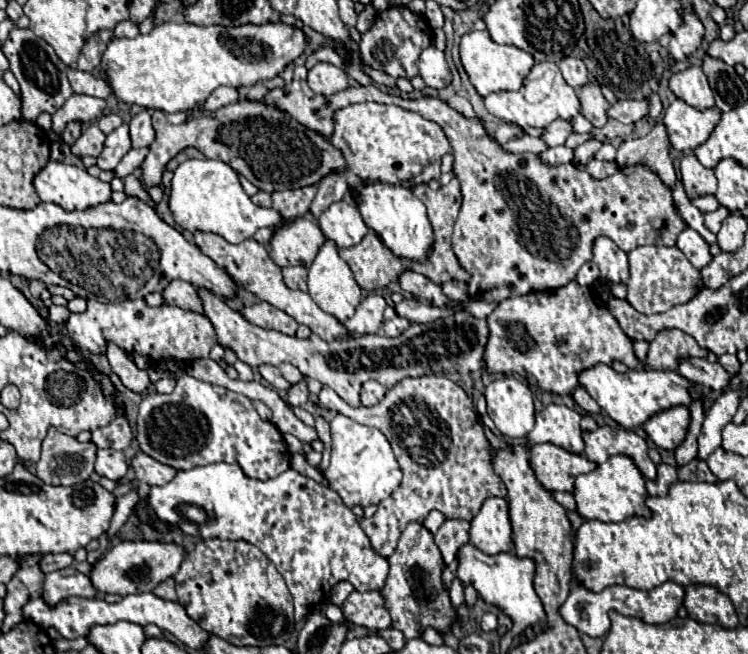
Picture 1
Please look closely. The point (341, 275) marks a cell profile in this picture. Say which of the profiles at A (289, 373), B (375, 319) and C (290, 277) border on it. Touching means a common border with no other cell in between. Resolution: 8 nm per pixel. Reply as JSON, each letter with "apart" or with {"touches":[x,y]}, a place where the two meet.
{"A":"apart","B":{"touches":[354,311]},"C":{"touches":[307,279]}}

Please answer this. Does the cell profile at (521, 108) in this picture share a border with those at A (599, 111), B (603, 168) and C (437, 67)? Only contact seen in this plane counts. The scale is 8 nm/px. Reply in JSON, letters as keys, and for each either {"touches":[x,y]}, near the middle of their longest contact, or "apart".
{"A":{"touches":[578,98]},"B":"apart","C":"apart"}

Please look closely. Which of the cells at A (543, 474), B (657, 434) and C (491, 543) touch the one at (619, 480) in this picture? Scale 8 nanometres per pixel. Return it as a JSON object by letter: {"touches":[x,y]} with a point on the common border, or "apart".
{"A":{"touches":[581,474]},"B":"apart","C":"apart"}

